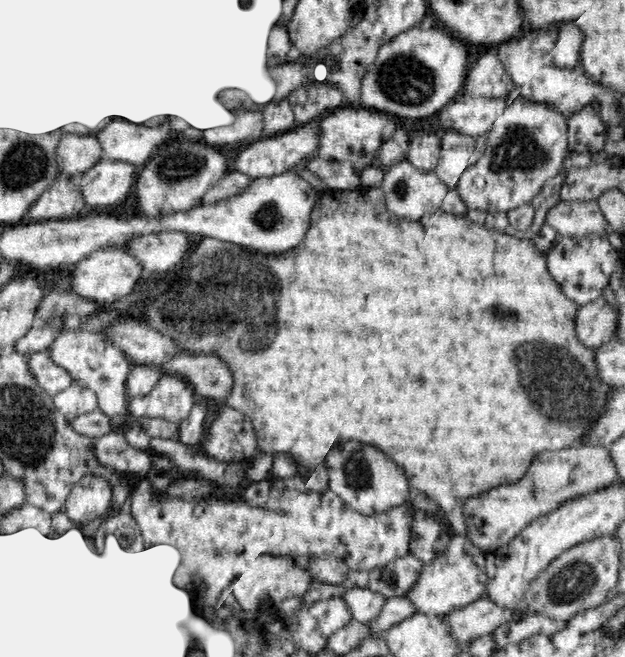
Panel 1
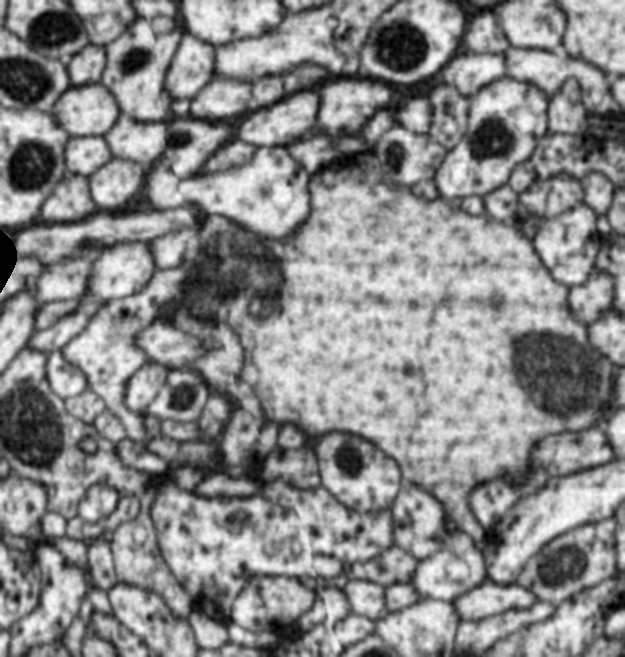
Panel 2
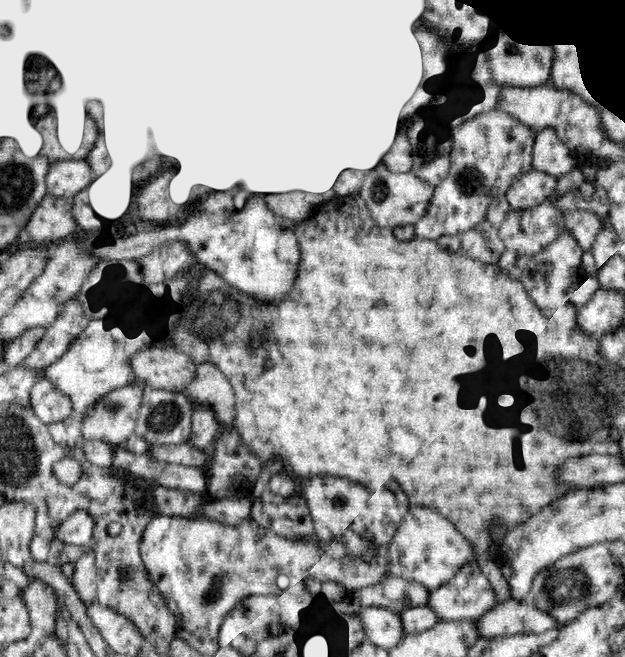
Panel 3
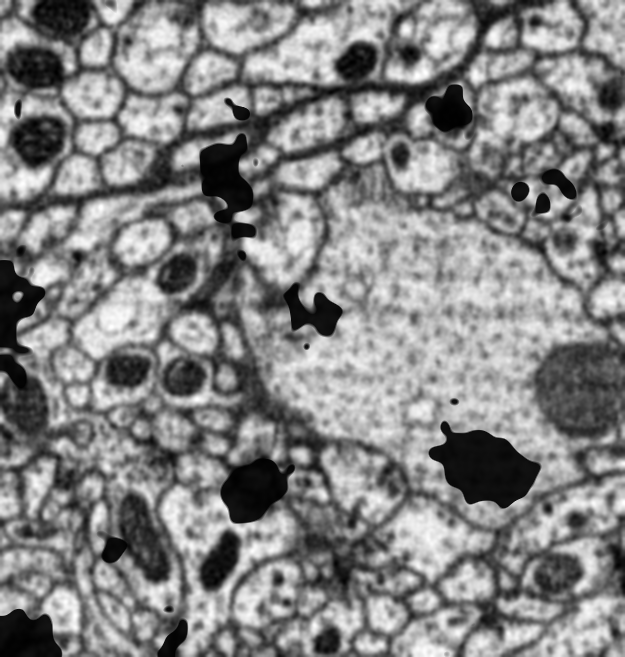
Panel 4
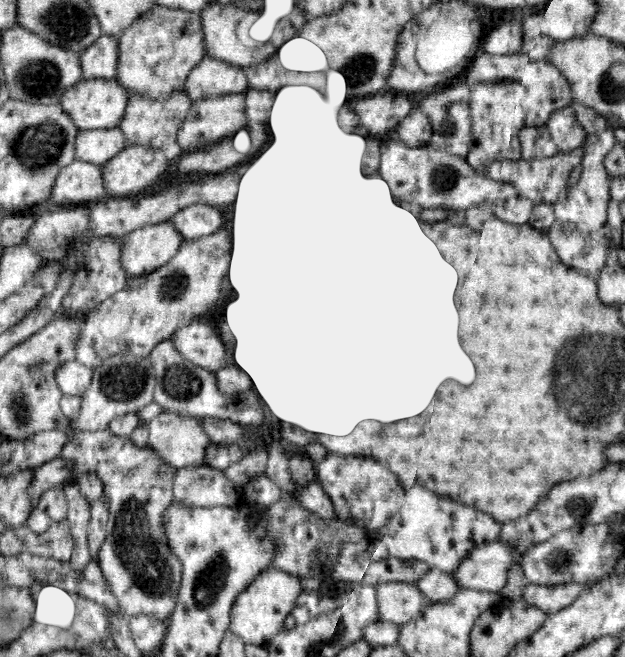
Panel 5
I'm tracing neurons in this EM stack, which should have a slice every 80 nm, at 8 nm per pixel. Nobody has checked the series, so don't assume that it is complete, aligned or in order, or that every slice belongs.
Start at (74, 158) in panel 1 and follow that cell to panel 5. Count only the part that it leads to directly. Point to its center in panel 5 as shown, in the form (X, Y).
(94, 146)

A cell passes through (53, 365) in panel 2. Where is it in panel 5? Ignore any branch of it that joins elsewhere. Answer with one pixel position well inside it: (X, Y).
(74, 378)

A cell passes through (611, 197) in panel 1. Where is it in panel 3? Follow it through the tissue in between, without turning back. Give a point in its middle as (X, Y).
(585, 226)

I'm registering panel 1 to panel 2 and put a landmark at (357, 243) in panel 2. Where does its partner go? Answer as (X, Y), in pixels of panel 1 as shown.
(360, 274)

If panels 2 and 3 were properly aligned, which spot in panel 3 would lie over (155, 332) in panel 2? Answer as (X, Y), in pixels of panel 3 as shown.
(133, 355)

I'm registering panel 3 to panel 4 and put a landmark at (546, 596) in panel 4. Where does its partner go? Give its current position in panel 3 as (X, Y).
(551, 607)

